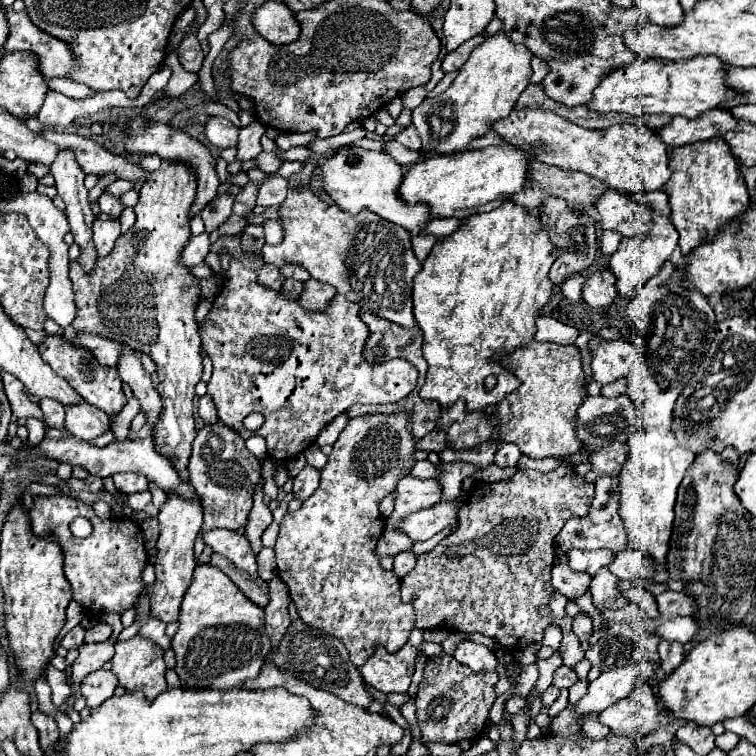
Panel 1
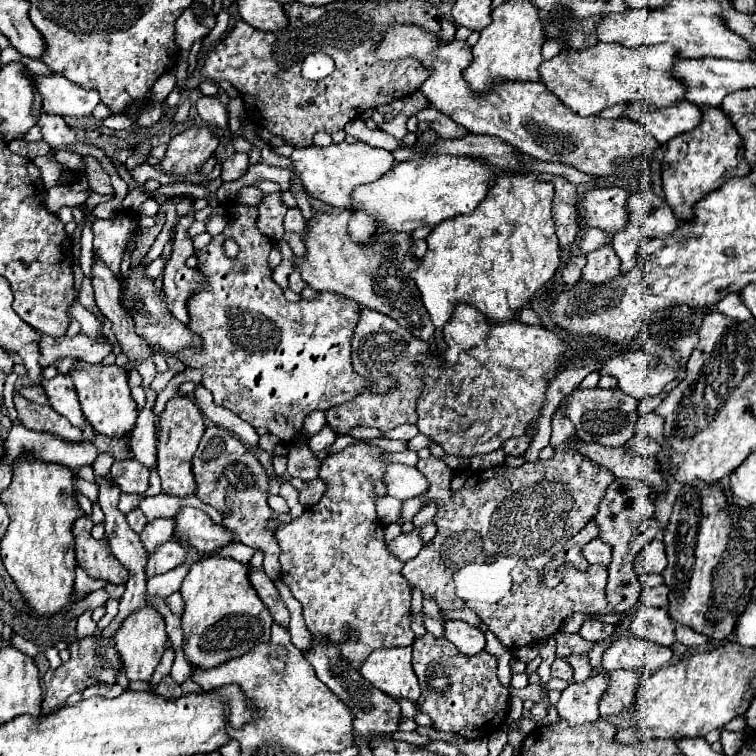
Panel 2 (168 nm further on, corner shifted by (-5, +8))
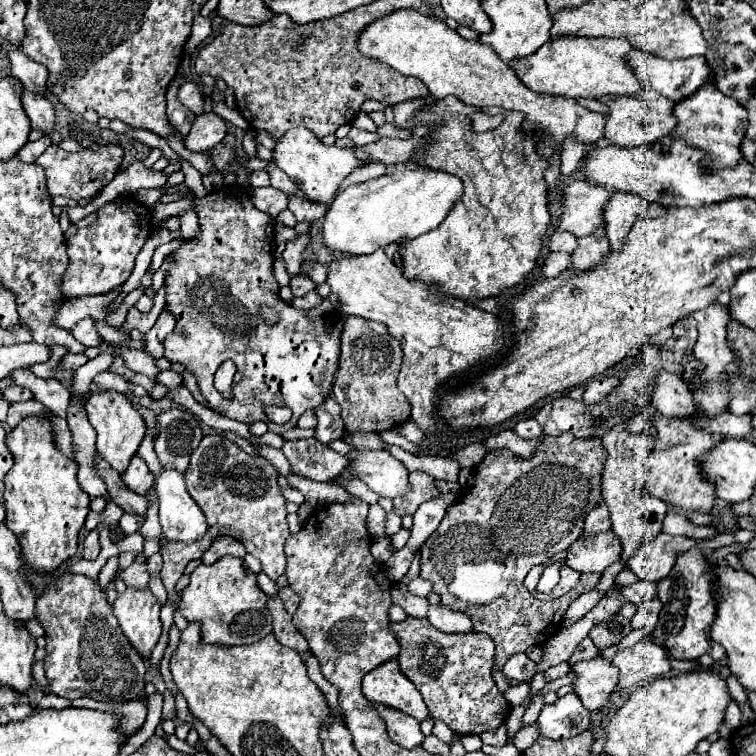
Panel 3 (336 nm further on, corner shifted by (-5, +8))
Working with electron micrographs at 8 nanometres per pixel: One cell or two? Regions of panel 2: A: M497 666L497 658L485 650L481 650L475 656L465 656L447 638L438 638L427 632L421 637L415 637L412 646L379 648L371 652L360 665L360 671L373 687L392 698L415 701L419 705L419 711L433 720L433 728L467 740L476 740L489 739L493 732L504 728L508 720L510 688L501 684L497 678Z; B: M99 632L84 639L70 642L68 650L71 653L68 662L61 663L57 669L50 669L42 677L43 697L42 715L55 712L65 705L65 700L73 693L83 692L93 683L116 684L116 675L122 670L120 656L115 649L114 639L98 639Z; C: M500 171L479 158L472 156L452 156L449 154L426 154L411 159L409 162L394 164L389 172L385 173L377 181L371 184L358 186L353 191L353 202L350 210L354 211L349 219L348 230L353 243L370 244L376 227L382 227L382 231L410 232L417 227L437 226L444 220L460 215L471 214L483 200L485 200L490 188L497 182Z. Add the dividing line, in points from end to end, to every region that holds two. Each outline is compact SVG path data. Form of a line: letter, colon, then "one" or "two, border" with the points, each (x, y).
A: two, border (412, 646), (411, 667), (419, 687), (419, 695), (416, 701)
B: one
C: one

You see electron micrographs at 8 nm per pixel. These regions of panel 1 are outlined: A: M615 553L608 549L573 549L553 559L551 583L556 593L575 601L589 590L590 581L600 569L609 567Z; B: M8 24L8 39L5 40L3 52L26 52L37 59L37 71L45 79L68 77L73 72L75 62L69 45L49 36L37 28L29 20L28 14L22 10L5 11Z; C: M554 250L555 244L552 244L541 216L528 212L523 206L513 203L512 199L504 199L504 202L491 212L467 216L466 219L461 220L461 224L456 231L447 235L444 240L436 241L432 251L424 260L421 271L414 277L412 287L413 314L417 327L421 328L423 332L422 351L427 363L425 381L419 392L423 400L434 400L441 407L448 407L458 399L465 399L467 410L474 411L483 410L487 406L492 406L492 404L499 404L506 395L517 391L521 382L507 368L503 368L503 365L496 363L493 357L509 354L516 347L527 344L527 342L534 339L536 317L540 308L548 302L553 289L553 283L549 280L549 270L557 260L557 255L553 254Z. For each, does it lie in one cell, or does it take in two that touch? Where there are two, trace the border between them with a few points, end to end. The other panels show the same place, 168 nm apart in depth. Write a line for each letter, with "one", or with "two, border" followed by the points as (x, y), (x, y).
A: two, border (567, 554), (568, 564), (573, 569), (586, 572), (591, 577)
B: one
C: one

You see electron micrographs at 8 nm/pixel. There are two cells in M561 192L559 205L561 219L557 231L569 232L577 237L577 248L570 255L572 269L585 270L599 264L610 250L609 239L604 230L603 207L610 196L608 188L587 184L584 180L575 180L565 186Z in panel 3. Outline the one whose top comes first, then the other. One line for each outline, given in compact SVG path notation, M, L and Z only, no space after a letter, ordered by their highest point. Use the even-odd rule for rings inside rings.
M575 180L560 192L562 200L559 207L563 214L557 231L582 237L592 235L604 223L603 207L610 196L608 188Z
M602 224L592 235L577 237L577 248L570 255L572 269L585 270L599 264L609 250L609 239Z

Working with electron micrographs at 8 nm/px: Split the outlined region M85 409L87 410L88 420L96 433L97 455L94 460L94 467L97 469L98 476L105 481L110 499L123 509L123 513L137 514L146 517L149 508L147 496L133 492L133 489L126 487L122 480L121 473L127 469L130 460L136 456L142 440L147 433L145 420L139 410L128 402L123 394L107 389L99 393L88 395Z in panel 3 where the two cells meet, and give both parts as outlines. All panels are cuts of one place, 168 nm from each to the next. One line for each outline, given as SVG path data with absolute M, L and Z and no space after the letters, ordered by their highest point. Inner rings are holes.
M113 389L88 395L85 409L96 433L97 453L110 464L110 467L123 473L133 456L137 455L139 445L146 436L145 420L139 410L128 402L127 397Z
M100 454L96 455L94 467L97 469L98 476L105 481L110 499L123 509L123 513L137 514L140 517L146 517L149 508L147 496L133 492L133 489L126 487L122 480L121 473L110 467L108 462L101 458Z

